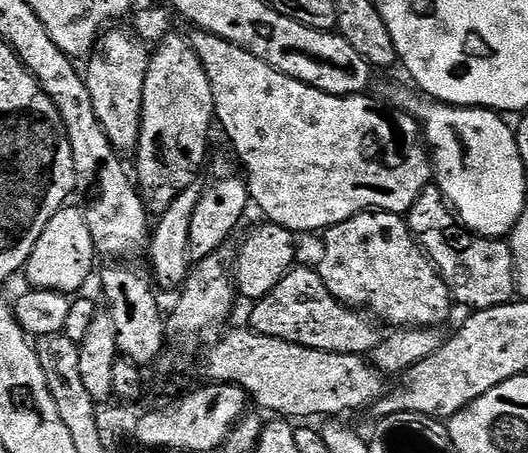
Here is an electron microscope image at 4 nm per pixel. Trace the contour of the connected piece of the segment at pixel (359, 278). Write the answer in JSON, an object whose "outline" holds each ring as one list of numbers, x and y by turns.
{"outline":[[365,211,330,227,323,238,321,264,316,264,315,270,340,303,368,309,378,320,393,323,389,325,410,327,441,325,453,303,455,307,454,292,417,244,402,216,390,211]]}

